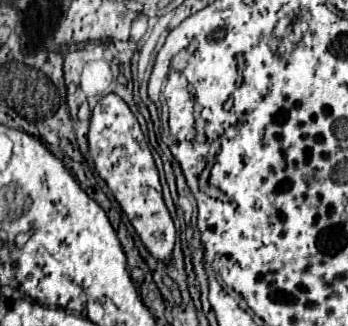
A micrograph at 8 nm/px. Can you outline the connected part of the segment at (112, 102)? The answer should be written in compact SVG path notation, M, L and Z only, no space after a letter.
M108 93L96 103L90 117L88 143L90 143L90 157L94 161L98 175L106 181L106 185L114 193L122 211L136 229L136 234L140 235L144 247L156 261L170 263L176 241L174 221L164 205L158 169L154 165L148 143L142 135L142 129L134 113L128 109L122 97Z

